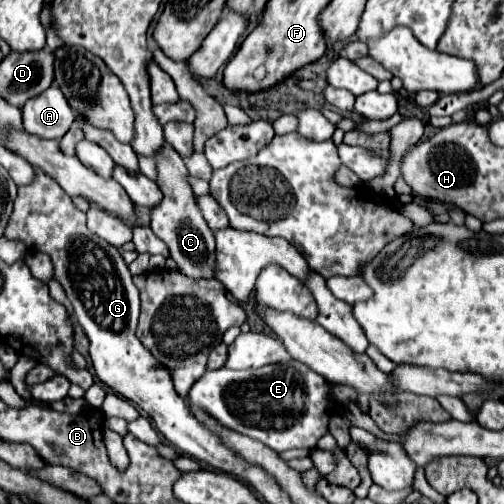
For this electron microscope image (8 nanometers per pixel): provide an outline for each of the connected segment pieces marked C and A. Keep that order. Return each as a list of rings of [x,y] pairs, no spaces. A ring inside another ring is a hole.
[[[164,145],[154,153],[158,177],[156,185],[162,189],[164,197],[162,201],[150,211],[150,227],[158,239],[162,239],[168,245],[170,257],[176,261],[178,269],[186,273],[192,279],[212,279],[214,277],[214,233],[208,229],[208,223],[204,221],[198,205],[196,195],[190,187],[190,173],[182,161],[182,157],[170,147]]]
[[[50,87],[22,107],[22,123],[28,133],[44,139],[62,139],[74,123],[74,111],[58,87]]]

